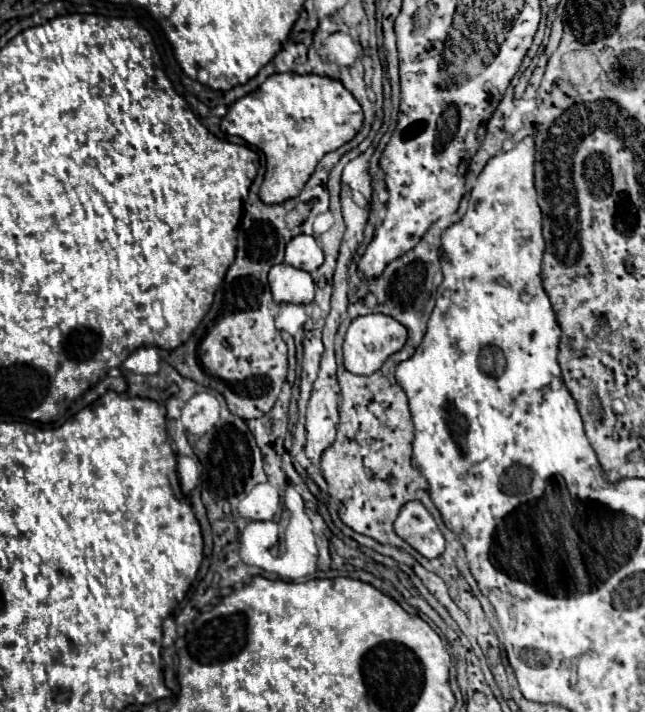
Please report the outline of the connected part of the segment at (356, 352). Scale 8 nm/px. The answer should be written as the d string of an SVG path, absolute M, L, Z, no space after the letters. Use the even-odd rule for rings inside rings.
M377 313L355 318L347 328L343 342L345 368L353 374L373 374L383 366L383 362L391 354L399 352L405 346L405 340L407 340L407 330L397 330L397 322L391 316Z

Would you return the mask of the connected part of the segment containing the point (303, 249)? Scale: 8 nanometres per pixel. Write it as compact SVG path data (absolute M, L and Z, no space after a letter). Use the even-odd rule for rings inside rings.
M299 234L287 244L285 262L299 268L299 270L315 272L323 262L323 250L319 248L319 244L313 236Z

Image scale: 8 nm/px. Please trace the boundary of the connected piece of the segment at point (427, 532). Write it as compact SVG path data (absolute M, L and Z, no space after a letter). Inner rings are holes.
M407 502L395 522L397 536L411 544L419 554L433 560L443 554L445 540L439 532L433 516L421 506L421 502Z

